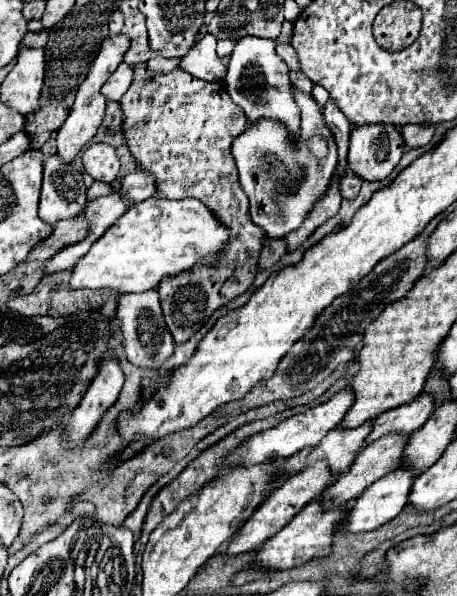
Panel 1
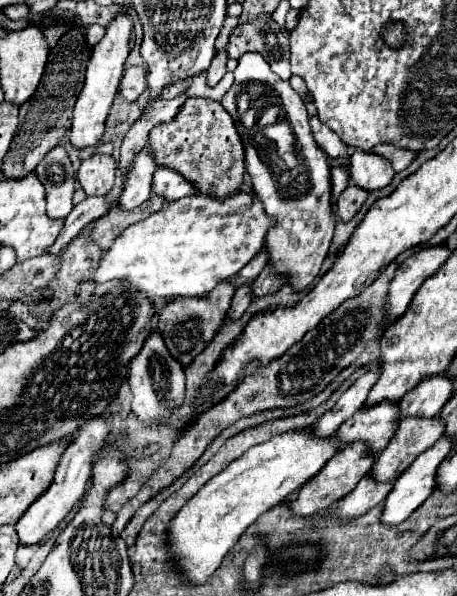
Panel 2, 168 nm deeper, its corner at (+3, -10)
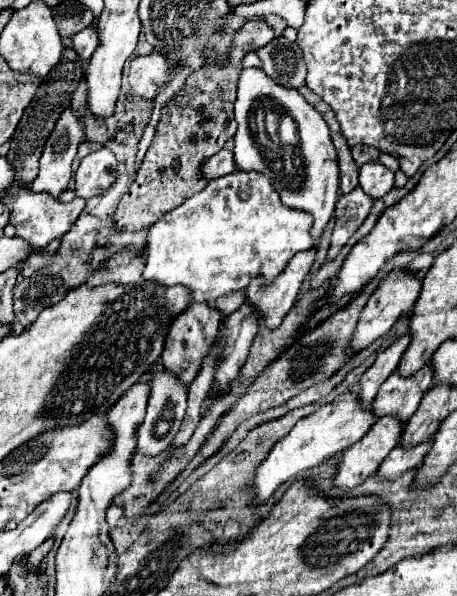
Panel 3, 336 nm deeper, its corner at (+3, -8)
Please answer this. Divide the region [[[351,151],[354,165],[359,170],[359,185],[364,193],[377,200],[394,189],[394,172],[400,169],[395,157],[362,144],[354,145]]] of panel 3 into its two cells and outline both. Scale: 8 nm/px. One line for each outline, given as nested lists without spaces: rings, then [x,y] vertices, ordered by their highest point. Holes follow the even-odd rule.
[[[354,145],[351,148],[354,165],[357,166],[358,170],[361,170],[362,165],[366,165],[372,162],[377,164],[386,165],[390,171],[396,172],[400,169],[397,159],[395,157],[383,153],[380,149],[370,148],[369,145]]]
[[[377,162],[362,165],[359,170],[359,185],[373,200],[381,199],[394,189],[394,172]]]

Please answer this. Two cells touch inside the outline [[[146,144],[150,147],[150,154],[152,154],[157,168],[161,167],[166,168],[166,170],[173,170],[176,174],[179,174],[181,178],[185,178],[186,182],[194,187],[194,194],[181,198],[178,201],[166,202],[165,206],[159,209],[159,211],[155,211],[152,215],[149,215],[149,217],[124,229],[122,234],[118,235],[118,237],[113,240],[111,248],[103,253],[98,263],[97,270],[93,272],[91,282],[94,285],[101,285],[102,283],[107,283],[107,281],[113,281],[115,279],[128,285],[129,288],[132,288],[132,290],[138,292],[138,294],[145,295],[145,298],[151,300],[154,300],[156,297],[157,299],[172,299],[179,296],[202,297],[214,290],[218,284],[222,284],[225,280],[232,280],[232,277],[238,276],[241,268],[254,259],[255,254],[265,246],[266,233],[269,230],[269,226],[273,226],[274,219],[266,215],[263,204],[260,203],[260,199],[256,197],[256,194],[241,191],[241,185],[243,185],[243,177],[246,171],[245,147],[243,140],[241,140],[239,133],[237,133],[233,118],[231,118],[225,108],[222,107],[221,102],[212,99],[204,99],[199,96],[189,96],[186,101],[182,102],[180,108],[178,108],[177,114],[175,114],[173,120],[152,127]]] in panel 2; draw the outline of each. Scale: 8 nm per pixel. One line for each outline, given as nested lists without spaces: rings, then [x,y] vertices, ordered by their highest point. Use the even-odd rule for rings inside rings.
[[[189,96],[173,120],[152,127],[146,144],[157,168],[175,171],[194,187],[196,195],[225,200],[241,191],[246,171],[245,147],[233,118],[219,101]]]
[[[238,191],[237,195],[233,195],[233,197],[229,197],[225,200],[193,194],[181,198],[178,201],[166,202],[162,209],[155,211],[152,215],[149,215],[149,217],[138,223],[134,223],[130,227],[127,227],[122,231],[122,234],[118,235],[118,237],[113,240],[111,248],[103,253],[103,256],[98,263],[97,270],[93,272],[91,282],[94,285],[101,285],[102,283],[107,283],[107,281],[113,281],[115,279],[128,285],[129,288],[132,288],[132,290],[138,292],[138,294],[145,295],[145,298],[151,300],[154,300],[156,297],[157,299],[172,299],[179,296],[202,297],[214,290],[218,284],[222,284],[225,280],[232,280],[232,277],[238,276],[241,268],[245,266],[245,264],[249,264],[249,262],[254,259],[255,254],[265,246],[266,233],[269,230],[269,226],[273,226],[273,224],[274,219],[266,215],[263,204],[260,203],[260,199],[256,197],[256,194],[248,193],[247,191]]]

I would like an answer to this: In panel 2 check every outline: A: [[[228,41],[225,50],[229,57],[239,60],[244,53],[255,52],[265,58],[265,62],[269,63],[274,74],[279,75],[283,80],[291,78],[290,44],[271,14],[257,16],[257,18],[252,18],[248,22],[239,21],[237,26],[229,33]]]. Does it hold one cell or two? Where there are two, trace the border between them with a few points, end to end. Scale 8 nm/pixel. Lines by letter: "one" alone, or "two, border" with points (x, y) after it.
A: one

